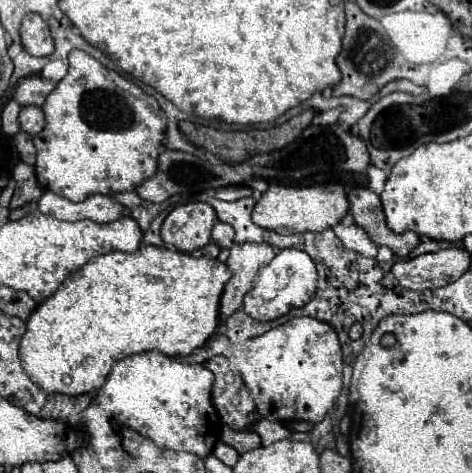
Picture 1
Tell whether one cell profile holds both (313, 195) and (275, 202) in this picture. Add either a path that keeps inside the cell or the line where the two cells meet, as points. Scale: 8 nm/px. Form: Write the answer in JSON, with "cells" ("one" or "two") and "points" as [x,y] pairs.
{"cells":"one","points":[[293,195],[275,201]]}

